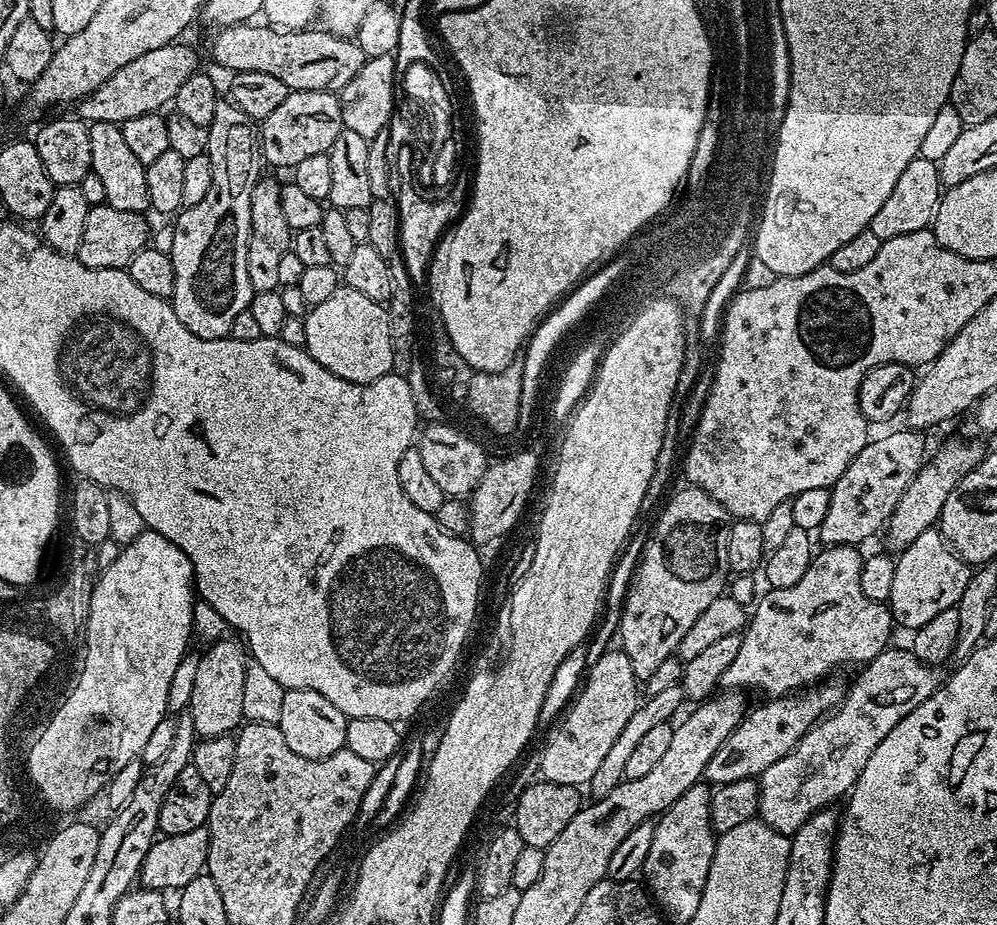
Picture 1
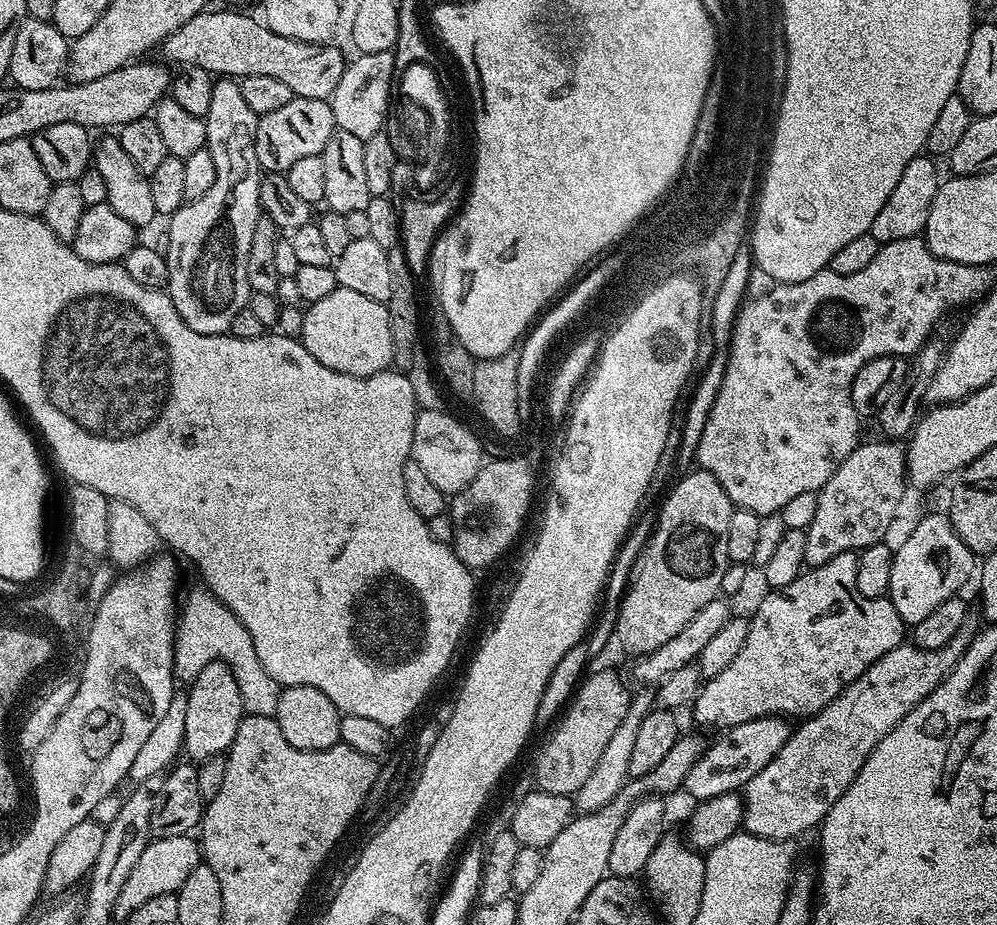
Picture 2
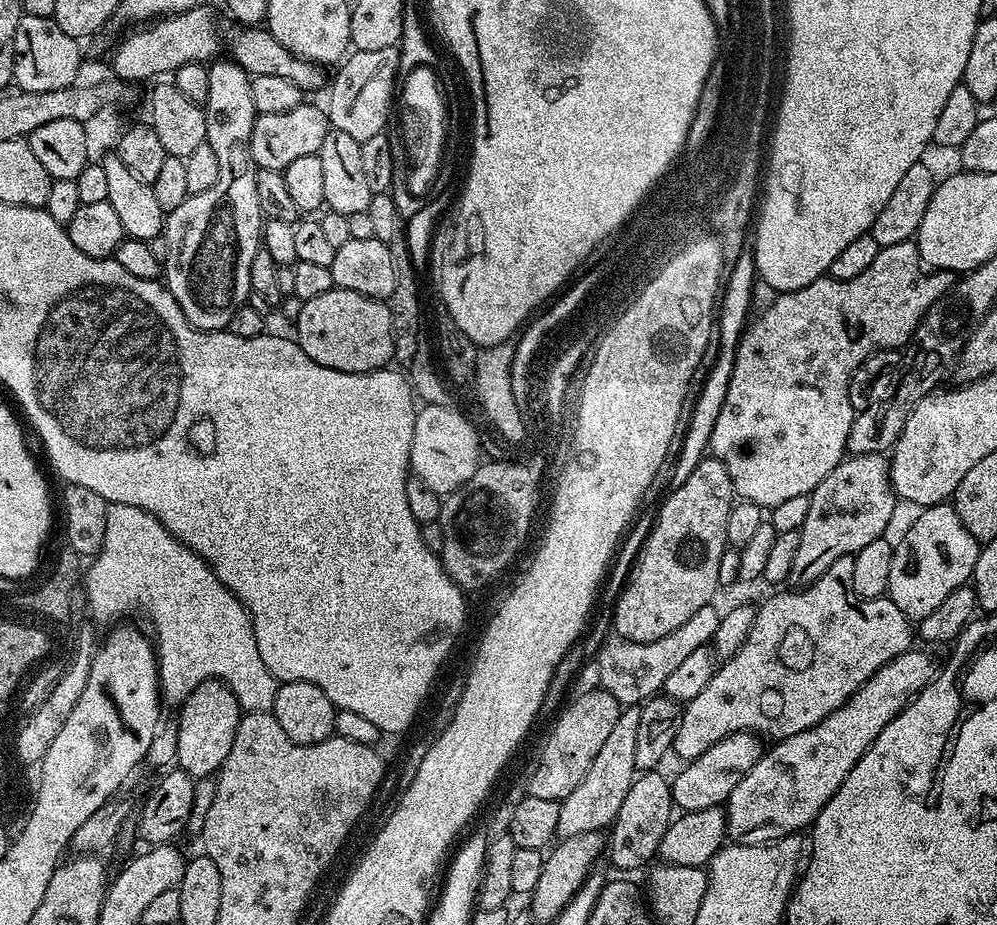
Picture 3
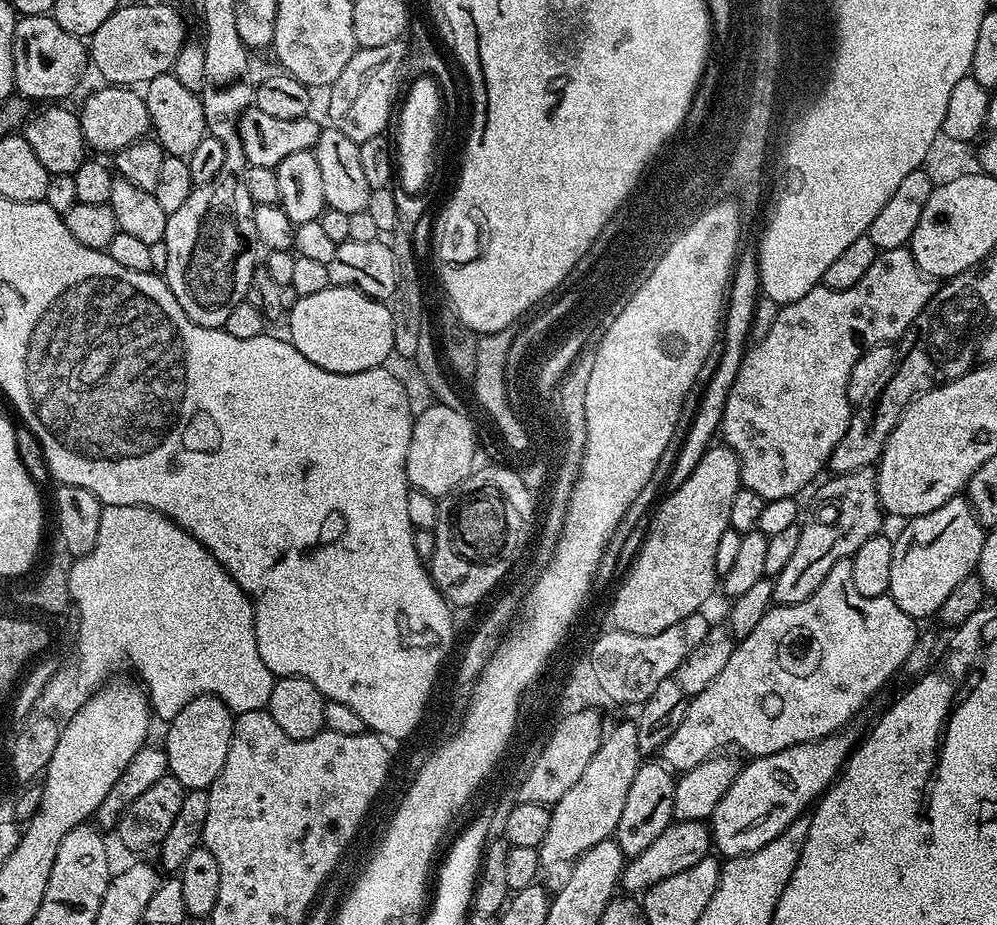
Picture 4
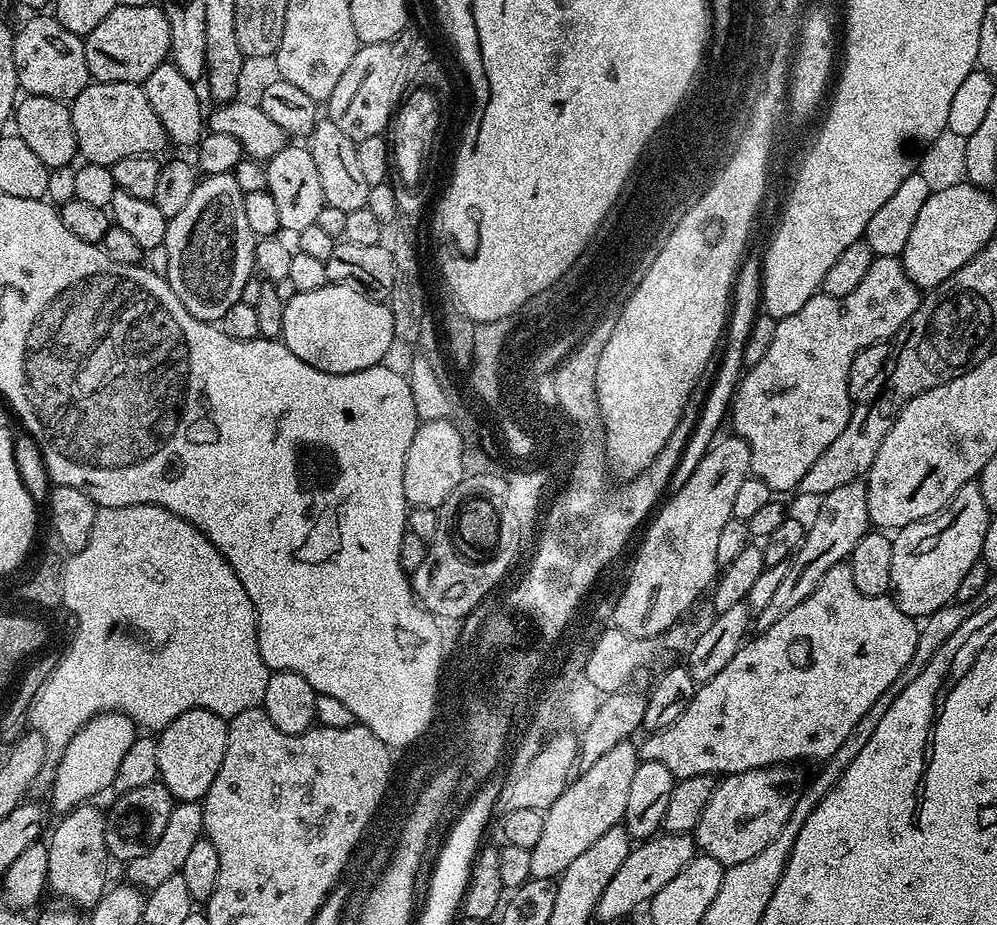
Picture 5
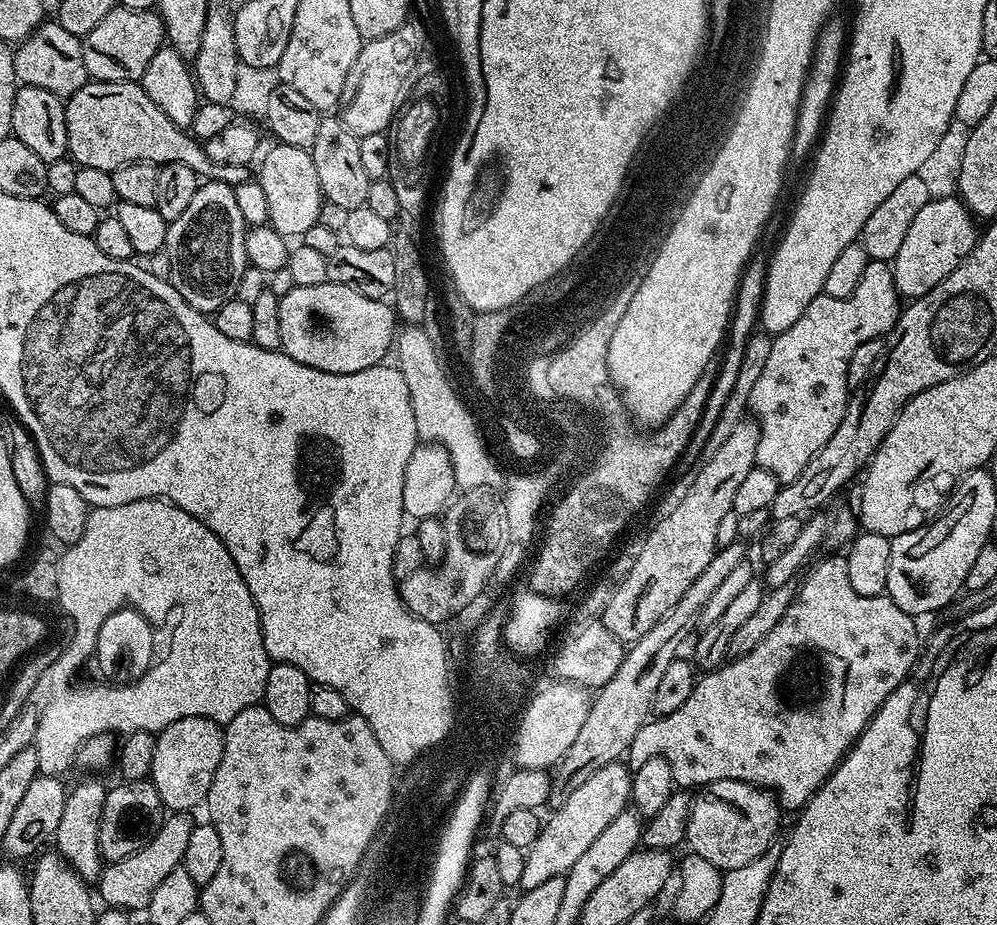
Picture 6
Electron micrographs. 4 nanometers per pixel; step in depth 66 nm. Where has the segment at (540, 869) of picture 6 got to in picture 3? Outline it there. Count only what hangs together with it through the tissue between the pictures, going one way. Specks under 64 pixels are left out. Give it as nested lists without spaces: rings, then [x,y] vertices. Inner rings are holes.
[[[627,705],[614,722],[614,730],[606,738],[606,746],[598,750],[598,758],[594,758],[594,766],[586,770],[586,778],[570,790],[570,794],[563,800],[558,810],[557,837],[577,836],[587,832],[598,832],[607,829],[626,799],[633,780],[638,775],[634,762],[634,741],[638,734],[638,723],[641,717],[637,705]]]

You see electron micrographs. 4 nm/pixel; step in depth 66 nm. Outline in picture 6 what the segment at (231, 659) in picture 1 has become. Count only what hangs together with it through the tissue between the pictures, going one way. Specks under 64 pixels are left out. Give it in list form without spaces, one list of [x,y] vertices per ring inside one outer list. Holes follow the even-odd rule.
[[[178,718],[178,722],[170,722],[170,726],[159,732],[150,779],[169,813],[191,813],[192,808],[199,804],[201,807],[207,801],[214,770],[218,770],[218,762],[222,762],[223,749],[223,727],[210,718]]]

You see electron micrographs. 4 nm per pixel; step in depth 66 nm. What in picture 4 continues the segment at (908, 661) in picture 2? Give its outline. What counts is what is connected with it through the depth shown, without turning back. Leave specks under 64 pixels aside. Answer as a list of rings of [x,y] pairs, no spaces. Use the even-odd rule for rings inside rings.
[[[841,730],[821,740],[778,750],[778,754],[749,759],[748,764],[745,763],[741,767],[738,778],[734,778],[734,786],[726,790],[722,802],[718,802],[714,814],[710,817],[710,831],[715,851],[717,853],[720,851],[721,857],[724,858],[744,856],[748,852],[774,842],[778,834],[782,834],[794,821],[801,819],[832,787],[836,777],[848,763],[854,751],[854,740],[852,744],[848,734],[847,731]]]

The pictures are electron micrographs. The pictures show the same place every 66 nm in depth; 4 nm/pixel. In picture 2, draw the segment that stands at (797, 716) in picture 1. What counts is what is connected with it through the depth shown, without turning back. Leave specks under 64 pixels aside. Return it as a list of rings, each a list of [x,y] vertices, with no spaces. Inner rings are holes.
[[[763,716],[750,722],[742,722],[733,728],[723,729],[719,733],[720,740],[709,743],[704,752],[690,766],[690,774],[686,774],[682,788],[693,796],[693,801],[709,800],[718,794],[740,792],[744,785],[751,782],[758,770],[763,770],[770,763],[770,758],[786,746],[793,725],[782,716]]]

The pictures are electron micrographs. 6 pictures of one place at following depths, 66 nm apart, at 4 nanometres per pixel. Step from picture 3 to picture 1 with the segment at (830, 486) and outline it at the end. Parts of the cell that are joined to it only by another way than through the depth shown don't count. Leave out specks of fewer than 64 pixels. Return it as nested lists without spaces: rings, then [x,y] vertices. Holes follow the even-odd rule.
[[[905,431],[900,446],[900,436],[896,432],[886,434],[880,438],[869,439],[868,444],[859,451],[853,462],[846,468],[846,472],[838,478],[838,482],[830,489],[831,500],[826,518],[822,521],[822,526],[818,530],[818,540],[821,545],[830,544],[851,544],[853,546],[863,545],[863,540],[868,540],[876,531],[883,529],[892,516],[894,507],[901,500],[905,493],[906,486],[915,478],[918,470],[926,458],[925,436],[921,431]]]

